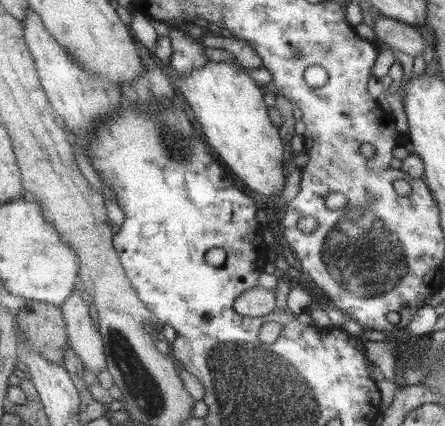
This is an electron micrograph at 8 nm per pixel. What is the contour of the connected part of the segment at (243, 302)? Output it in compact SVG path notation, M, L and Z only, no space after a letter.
M257 284L246 291L240 292L235 297L232 307L242 317L263 316L276 307L274 291Z

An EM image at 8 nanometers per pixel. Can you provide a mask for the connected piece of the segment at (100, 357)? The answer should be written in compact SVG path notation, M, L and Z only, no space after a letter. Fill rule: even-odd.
M76 288L71 298L60 307L68 324L71 349L77 351L85 369L98 374L106 368L104 341L89 318L89 307L87 302L81 299L79 288Z

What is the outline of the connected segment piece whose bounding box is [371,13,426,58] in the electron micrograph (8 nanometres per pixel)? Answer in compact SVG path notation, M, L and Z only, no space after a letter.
M379 13L379 17L374 21L373 34L376 42L385 43L391 50L395 49L401 53L414 58L422 56L426 49L426 44L421 38L419 30L409 24L397 22Z

